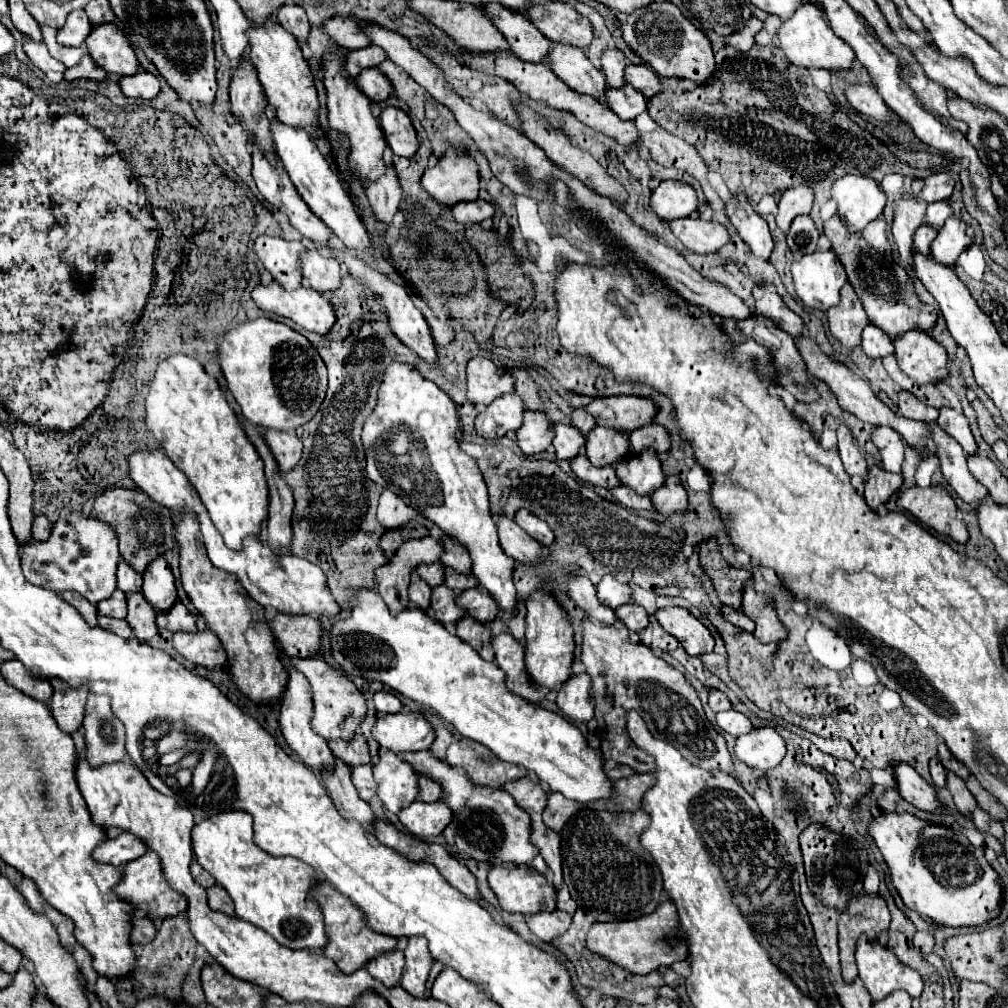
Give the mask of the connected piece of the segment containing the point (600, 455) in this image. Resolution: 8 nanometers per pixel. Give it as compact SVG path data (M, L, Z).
M597 426L587 434L587 456L597 466L613 466L629 452L629 432Z

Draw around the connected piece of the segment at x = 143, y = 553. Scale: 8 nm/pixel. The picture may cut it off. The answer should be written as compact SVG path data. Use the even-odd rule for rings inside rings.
M113 488L103 492L93 506L93 514L101 516L101 520L113 524L117 536L119 536L119 552L121 558L137 568L137 572L143 572L145 566L157 558L163 556L167 550L175 546L175 524L171 518L171 512L151 500L145 492L141 490L127 490L127 488Z

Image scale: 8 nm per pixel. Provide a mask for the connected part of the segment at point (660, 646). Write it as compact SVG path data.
M651 616L649 620L651 620L649 626L647 626L645 630L641 630L641 634L639 634L641 642L643 642L645 646L649 646L653 652L671 652L671 650L675 650L675 648L679 646L677 638L671 636L671 634L667 634L667 632L657 624L657 620L653 620L653 616Z

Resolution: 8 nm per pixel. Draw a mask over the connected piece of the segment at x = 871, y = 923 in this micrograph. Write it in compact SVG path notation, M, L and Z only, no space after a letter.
M861 894L849 900L845 912L839 916L839 954L845 982L853 982L857 978L855 966L857 936L867 934L869 938L877 938L887 928L889 910L883 896Z

